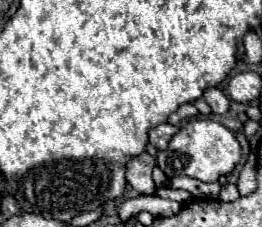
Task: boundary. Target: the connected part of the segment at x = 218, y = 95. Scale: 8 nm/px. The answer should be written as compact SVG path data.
M207 89L203 99L209 103L209 107L213 109L213 113L227 113L231 101L227 99L227 95L221 89Z

